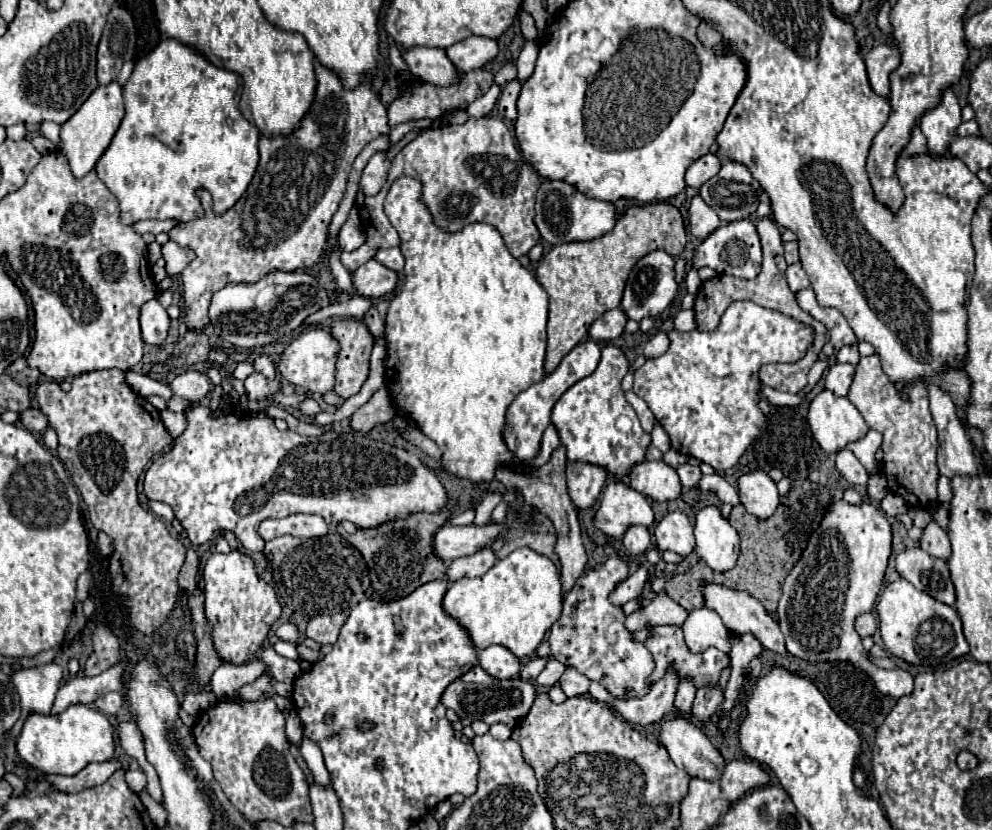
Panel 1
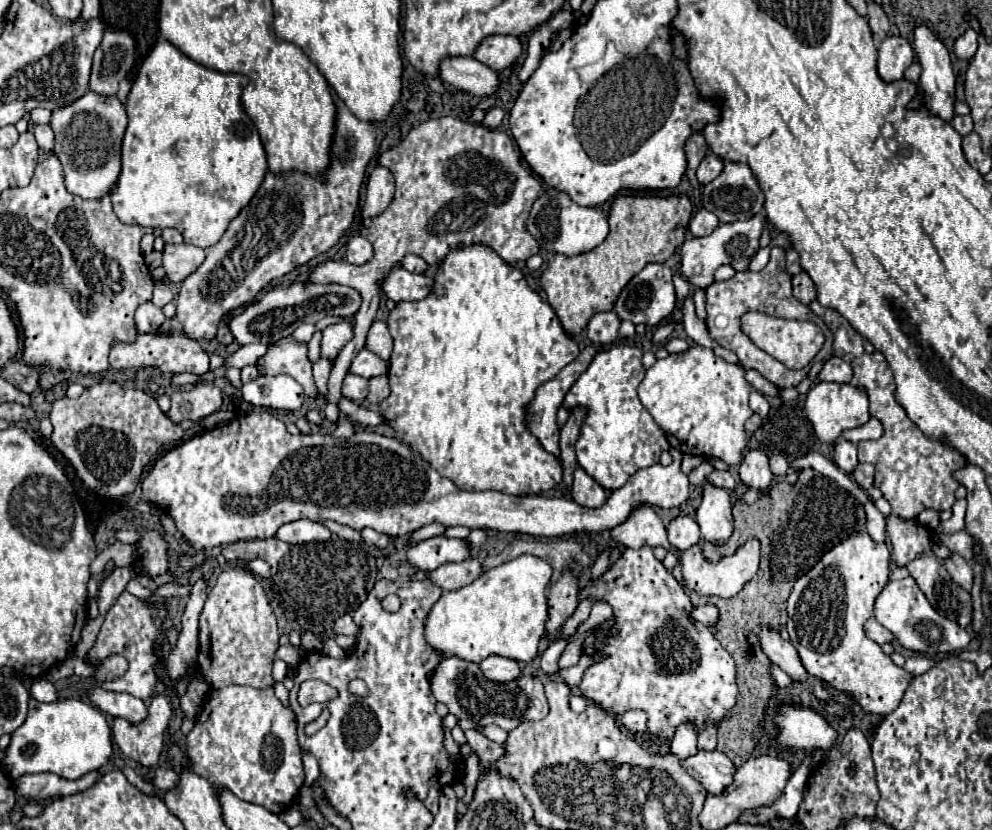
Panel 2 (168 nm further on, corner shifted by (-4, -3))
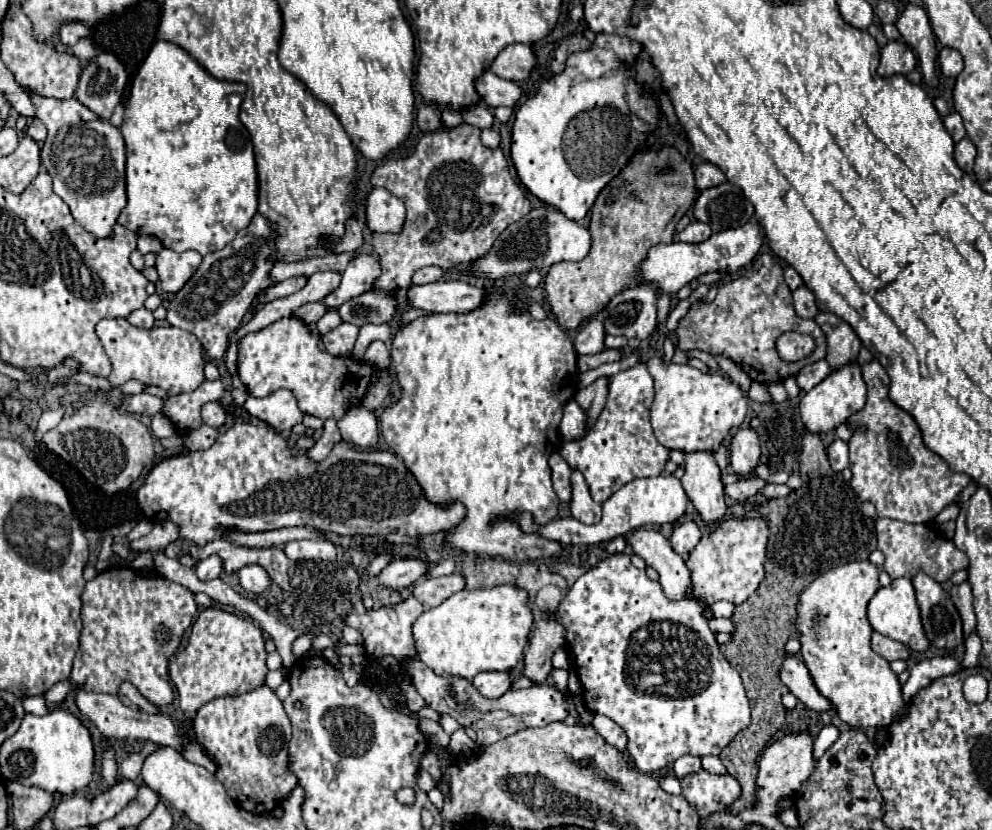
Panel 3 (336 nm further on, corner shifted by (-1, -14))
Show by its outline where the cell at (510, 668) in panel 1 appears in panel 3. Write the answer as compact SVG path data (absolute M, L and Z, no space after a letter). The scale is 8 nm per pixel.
M485 671L473 677L473 685L479 689L483 697L495 699L511 689L509 673L497 673L497 671Z

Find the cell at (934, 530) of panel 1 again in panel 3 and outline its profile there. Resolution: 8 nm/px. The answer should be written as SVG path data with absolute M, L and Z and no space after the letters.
M969 581L961 585L953 585L951 589L951 599L963 619L963 633L969 635L975 631L975 611L973 611L973 593Z

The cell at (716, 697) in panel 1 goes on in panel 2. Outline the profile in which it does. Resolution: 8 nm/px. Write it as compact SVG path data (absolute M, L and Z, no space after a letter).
M706 724L704 732L698 736L698 748L700 750L714 750L716 748L716 726L714 724Z

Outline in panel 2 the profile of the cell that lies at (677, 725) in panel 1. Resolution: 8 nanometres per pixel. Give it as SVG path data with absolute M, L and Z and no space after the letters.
M698 750L698 754L682 760L682 768L714 796L722 794L724 788L732 784L736 772L730 758L718 750Z

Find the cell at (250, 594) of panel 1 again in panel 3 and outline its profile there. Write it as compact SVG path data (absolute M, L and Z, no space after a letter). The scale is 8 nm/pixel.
M211 607L203 609L191 627L191 635L189 635L187 645L183 647L183 651L179 651L175 655L175 659L169 665L171 681L173 681L177 695L179 695L179 707L183 709L185 717L193 719L197 709L215 697L241 695L241 693L253 691L255 687L261 687L265 683L265 675L269 673L265 661L267 661L265 637L263 637L263 631L253 621L239 617L235 613L225 613L221 609L211 609Z

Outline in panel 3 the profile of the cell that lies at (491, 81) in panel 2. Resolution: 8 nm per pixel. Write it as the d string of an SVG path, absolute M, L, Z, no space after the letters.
M485 71L475 79L475 89L483 99L483 103L489 107L499 107L499 105L513 107L521 95L521 89L517 83L501 79L489 71Z

